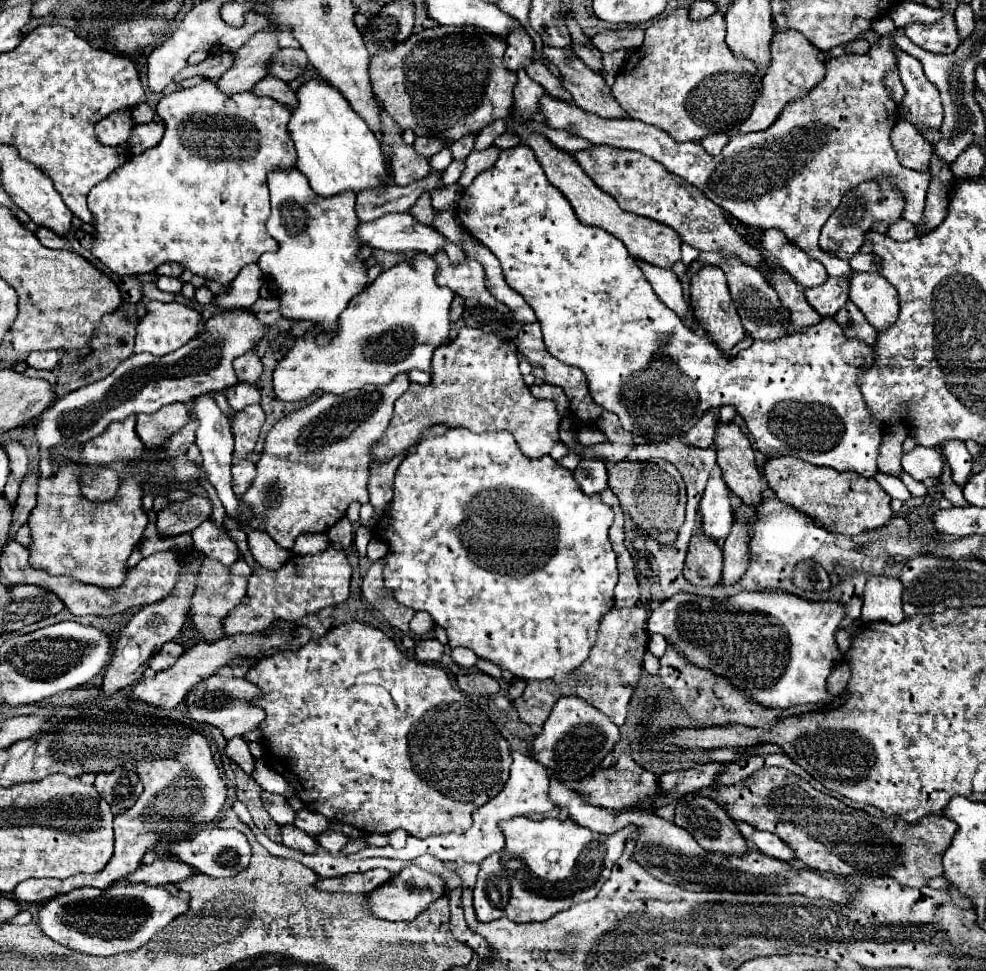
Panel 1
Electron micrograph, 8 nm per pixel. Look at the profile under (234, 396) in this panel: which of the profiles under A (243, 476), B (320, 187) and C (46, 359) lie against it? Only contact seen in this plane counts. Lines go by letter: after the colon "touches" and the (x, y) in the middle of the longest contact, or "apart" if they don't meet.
A: apart
B: apart
C: apart

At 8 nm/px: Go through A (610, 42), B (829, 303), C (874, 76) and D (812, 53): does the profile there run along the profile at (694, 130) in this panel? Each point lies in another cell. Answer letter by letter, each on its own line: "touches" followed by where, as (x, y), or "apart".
A: touches (643, 40)
B: apart
C: touches (662, 129)
D: touches (753, 103)

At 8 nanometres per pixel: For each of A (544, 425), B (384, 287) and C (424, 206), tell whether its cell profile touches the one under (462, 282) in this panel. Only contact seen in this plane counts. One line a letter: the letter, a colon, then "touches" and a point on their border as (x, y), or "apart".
A: touches (494, 297)
B: touches (436, 281)
C: apart

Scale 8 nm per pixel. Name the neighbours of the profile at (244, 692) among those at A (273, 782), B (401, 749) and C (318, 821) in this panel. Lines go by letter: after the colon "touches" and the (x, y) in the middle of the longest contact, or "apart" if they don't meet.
A: apart
B: touches (253, 697)
C: apart

